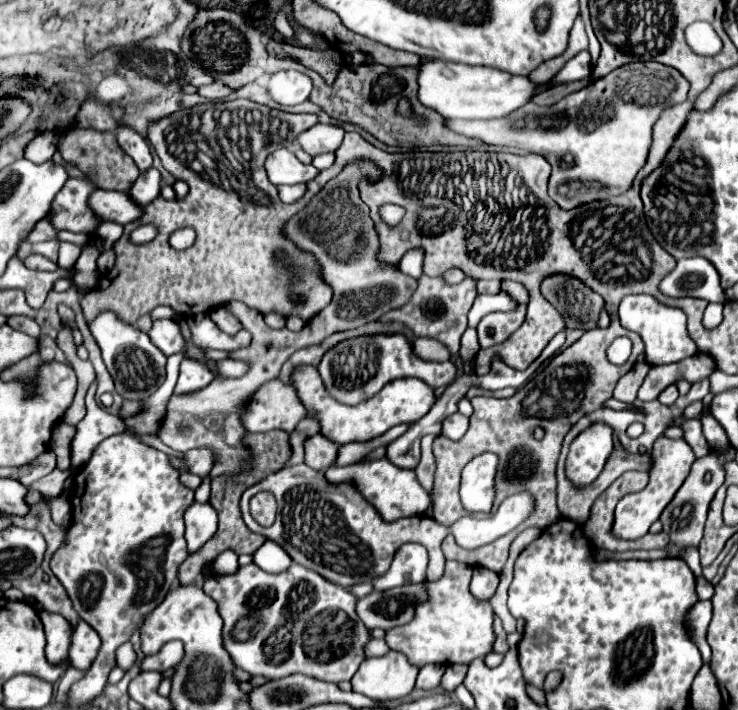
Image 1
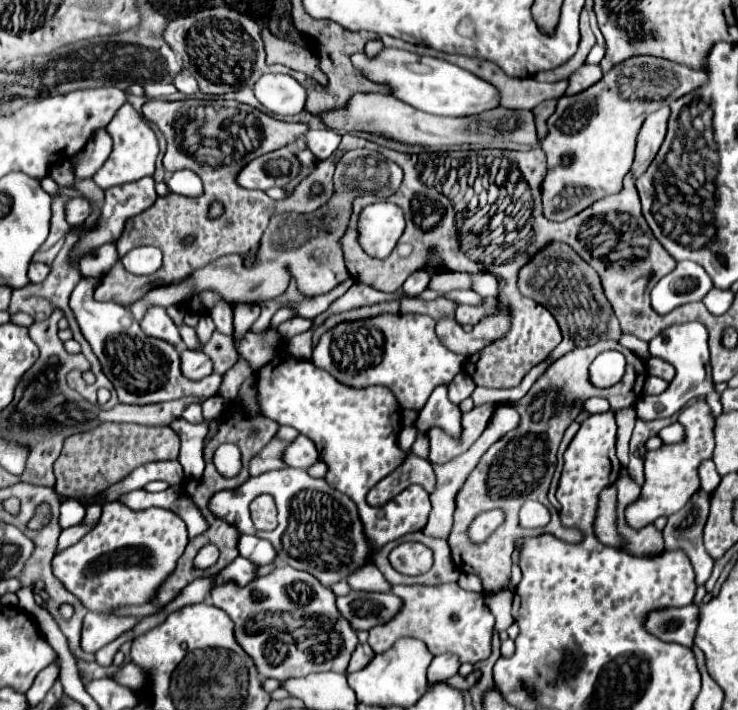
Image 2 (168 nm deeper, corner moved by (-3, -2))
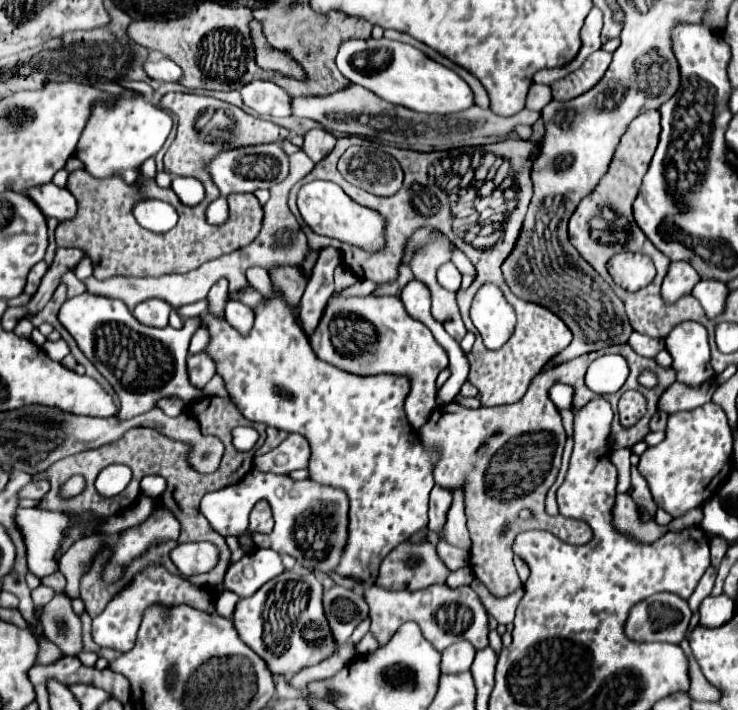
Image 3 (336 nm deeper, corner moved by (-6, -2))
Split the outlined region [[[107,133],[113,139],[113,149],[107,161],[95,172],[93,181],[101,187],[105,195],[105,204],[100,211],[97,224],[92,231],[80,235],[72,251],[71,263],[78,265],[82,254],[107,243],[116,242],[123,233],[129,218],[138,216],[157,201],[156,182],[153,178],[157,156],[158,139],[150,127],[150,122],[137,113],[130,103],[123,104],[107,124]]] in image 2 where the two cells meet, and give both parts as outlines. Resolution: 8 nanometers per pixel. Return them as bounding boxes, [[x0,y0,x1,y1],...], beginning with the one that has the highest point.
[[93,103,160,190],[71,176,158,265]]

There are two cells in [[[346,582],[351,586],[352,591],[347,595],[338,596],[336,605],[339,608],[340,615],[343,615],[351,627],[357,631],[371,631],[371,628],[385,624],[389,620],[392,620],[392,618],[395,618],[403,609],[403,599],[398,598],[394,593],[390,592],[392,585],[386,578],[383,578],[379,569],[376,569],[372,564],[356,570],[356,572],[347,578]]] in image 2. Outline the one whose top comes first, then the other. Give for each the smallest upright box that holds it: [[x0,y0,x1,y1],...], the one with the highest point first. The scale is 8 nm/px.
[[347,564,392,593],[336,590,403,631]]

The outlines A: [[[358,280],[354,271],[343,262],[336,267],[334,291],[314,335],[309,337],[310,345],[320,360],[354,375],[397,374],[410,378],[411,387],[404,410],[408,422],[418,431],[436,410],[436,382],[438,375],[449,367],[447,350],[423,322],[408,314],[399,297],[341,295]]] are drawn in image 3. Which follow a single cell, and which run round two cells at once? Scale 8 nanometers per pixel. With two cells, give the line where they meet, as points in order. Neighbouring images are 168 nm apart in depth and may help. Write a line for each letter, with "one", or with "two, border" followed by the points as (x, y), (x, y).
A: one

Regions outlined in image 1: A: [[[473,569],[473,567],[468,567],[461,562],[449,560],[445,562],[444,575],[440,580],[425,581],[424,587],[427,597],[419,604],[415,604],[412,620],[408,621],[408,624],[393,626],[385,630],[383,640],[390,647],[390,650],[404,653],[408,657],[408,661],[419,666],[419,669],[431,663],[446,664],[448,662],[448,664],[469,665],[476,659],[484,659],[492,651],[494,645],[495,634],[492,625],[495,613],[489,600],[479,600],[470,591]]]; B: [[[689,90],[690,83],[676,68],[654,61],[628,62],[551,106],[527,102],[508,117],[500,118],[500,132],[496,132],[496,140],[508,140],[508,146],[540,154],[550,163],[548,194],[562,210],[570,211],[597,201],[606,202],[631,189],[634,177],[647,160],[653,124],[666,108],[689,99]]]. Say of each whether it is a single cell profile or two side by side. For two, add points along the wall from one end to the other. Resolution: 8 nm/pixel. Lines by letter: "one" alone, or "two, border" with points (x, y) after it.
A: one
B: one

